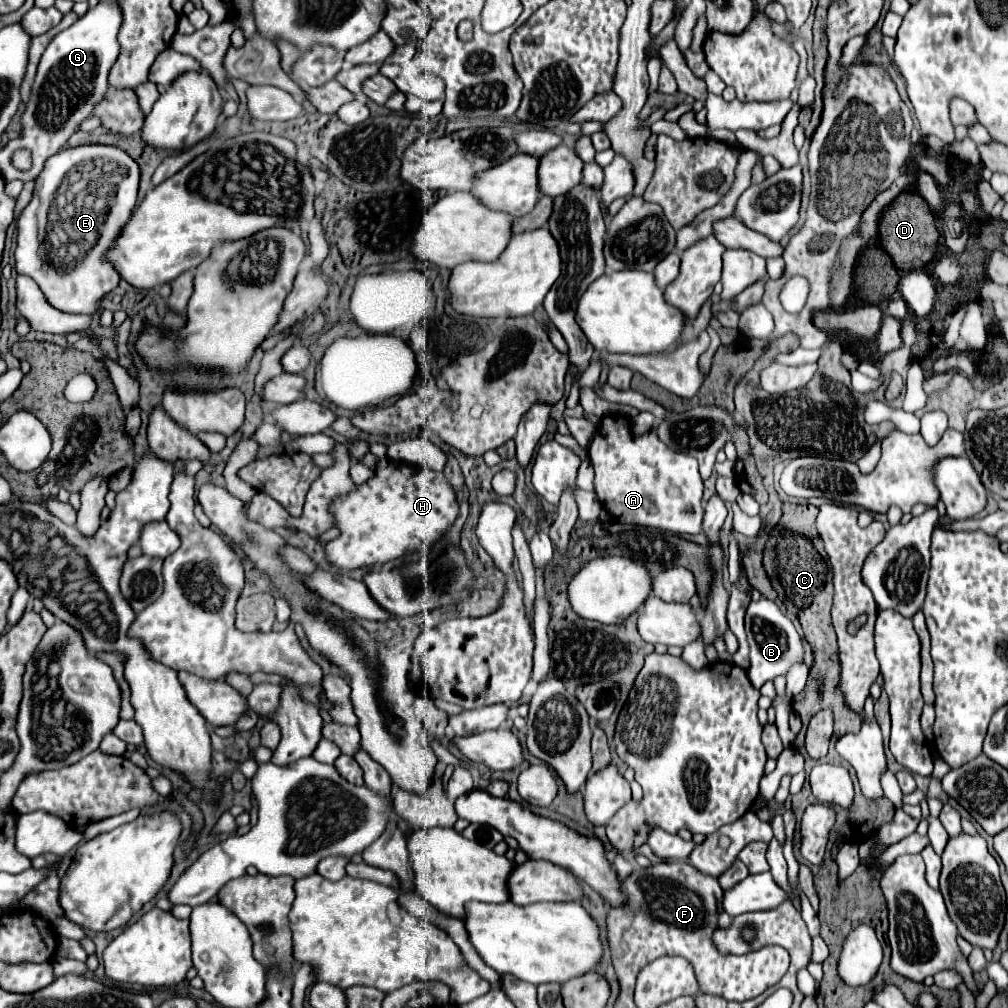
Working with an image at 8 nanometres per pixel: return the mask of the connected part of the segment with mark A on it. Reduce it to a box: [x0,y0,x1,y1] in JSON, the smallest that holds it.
[589,416,703,534]

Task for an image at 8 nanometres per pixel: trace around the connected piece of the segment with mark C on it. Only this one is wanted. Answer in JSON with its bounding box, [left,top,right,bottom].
[763,502,861,863]

